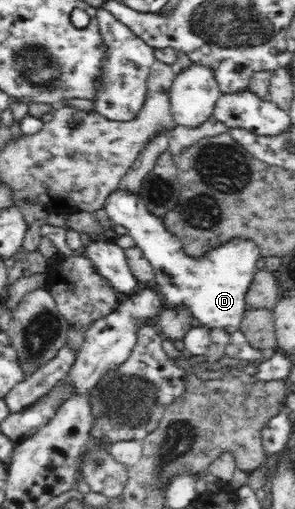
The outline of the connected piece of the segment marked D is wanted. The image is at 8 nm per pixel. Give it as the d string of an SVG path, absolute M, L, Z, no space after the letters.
M116 189L108 195L103 206L113 225L124 226L134 239L135 245L142 249L146 259L154 269L154 279L158 293L163 298L164 305L168 308L188 308L200 325L210 329L224 329L232 334L239 330L244 313L248 310L246 300L250 285L253 284L256 262L260 260L261 250L253 239L236 237L223 243L222 246L209 250L204 256L194 257L185 253L184 246L177 236L170 233L162 221L162 217L150 213L146 203L133 191Z

